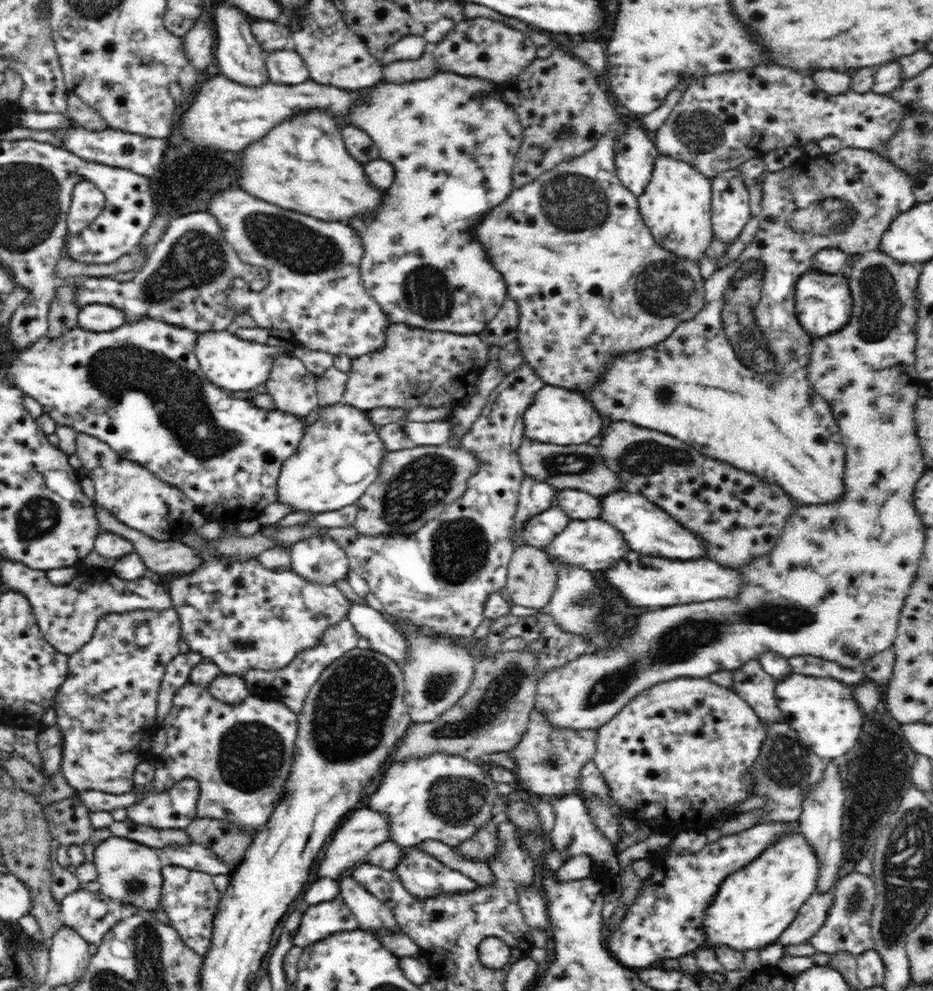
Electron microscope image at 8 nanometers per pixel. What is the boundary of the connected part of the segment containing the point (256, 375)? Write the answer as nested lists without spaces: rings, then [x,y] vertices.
[[[230,330],[203,331],[197,335],[195,353],[201,371],[209,382],[226,391],[254,390],[264,385],[272,370],[273,359],[286,347],[272,346],[240,339]]]

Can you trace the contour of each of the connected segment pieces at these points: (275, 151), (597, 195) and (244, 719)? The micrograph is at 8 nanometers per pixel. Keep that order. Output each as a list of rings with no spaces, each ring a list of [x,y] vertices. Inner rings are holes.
[[[318,109],[300,113],[269,130],[260,142],[249,143],[238,182],[248,194],[270,204],[344,224],[353,216],[376,211],[385,194],[368,181],[365,165],[348,152],[338,122]]]
[[[619,111],[619,120],[616,120],[611,128],[587,153],[579,157],[569,159],[556,165],[552,170],[543,172],[539,178],[520,188],[514,188],[504,204],[496,206],[496,210],[490,210],[484,220],[480,220],[480,226],[476,226],[476,238],[488,246],[486,254],[492,254],[491,262],[496,262],[496,270],[503,275],[507,283],[507,298],[518,305],[518,328],[516,328],[516,343],[518,351],[522,355],[522,363],[528,363],[541,379],[544,385],[556,386],[564,390],[573,391],[593,387],[601,378],[602,372],[609,366],[610,359],[614,355],[624,355],[625,352],[646,350],[656,346],[668,335],[671,335],[676,327],[688,319],[694,318],[699,310],[703,309],[705,302],[704,281],[700,275],[698,264],[686,261],[661,247],[654,234],[644,226],[639,211],[637,196],[631,190],[622,185],[618,179],[615,165],[615,148],[619,138],[627,131],[628,119],[624,112]]]
[[[190,682],[176,691],[172,708],[160,725],[167,732],[168,744],[160,755],[160,764],[155,767],[155,777],[150,787],[154,792],[164,793],[184,779],[193,779],[201,790],[197,804],[198,817],[233,822],[242,832],[261,831],[285,794],[298,723],[298,713],[281,702],[250,694],[241,703],[232,705],[220,702],[204,687]]]

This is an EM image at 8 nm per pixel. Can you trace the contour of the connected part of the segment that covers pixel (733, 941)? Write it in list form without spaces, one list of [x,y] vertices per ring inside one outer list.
[[[790,830],[782,834],[773,844],[768,844],[767,849],[754,858],[747,866],[736,873],[731,873],[728,878],[720,884],[716,898],[712,906],[706,908],[702,929],[705,930],[706,945],[709,948],[728,946],[738,952],[744,950],[760,950],[766,944],[776,943],[778,938],[787,931],[788,926],[806,904],[812,894],[817,893],[817,878],[820,874],[820,860],[807,838],[800,830]]]

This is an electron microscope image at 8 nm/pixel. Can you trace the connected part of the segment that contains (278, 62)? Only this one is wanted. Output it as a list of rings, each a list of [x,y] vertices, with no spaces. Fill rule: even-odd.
[[[277,50],[268,52],[265,59],[270,81],[294,86],[310,80],[309,70],[296,51]]]

